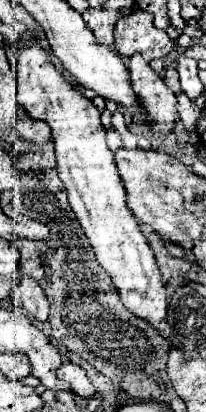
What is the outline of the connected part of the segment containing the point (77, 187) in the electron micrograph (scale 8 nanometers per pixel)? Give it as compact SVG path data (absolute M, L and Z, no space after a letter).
M26 31L26 35L32 37L36 45L22 47L18 51L18 101L32 119L40 119L50 125L58 159L58 177L64 183L69 204L96 253L96 259L112 277L120 301L132 315L148 321L162 337L168 339L168 323L164 323L168 309L166 287L154 253L142 235L136 217L126 205L126 189L120 181L114 155L106 145L100 111L56 71L40 41L30 31Z

